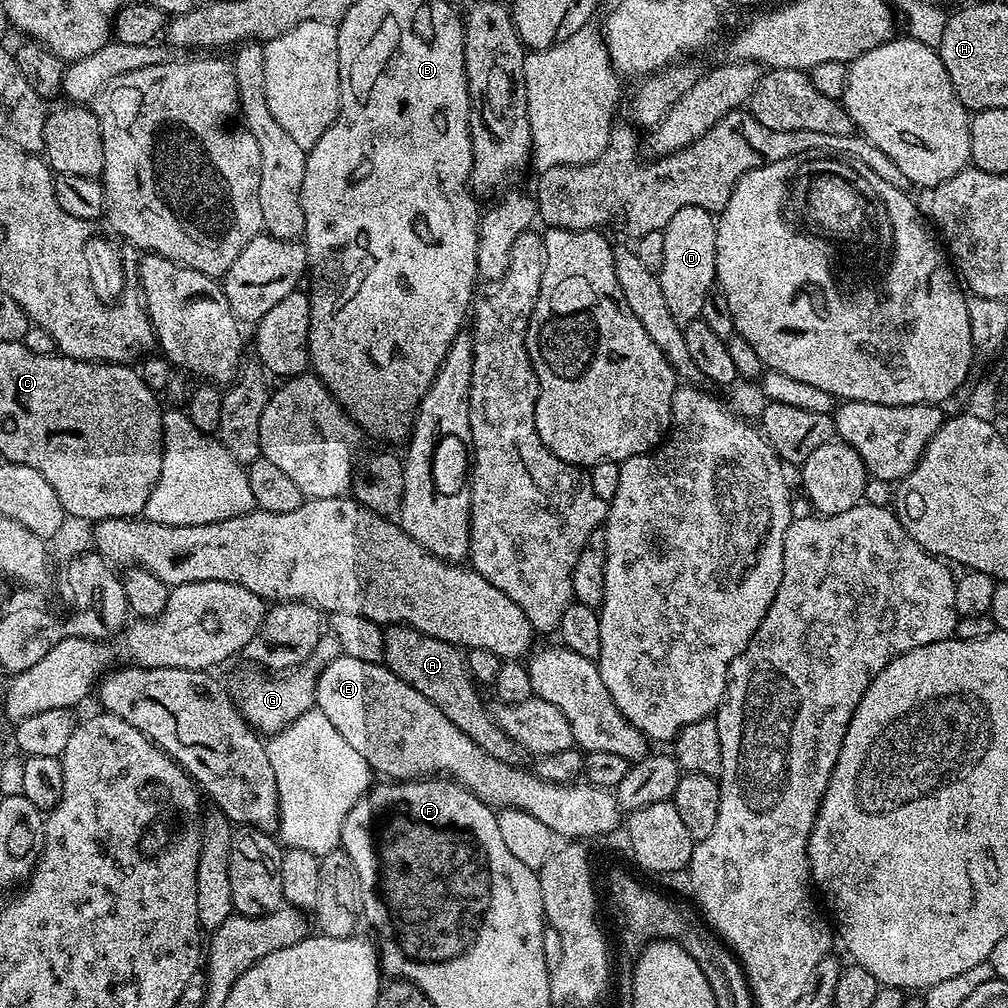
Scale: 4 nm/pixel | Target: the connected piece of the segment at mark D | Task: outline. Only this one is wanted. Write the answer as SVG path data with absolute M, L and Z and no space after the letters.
M682 206L663 230L664 253L658 270L662 295L681 326L701 319L703 300L716 284L716 216L698 206Z

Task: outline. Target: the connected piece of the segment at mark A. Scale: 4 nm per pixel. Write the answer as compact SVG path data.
M390 624L383 629L384 655L382 663L402 682L414 686L422 698L434 702L462 734L466 734L486 754L498 758L507 764L519 765L522 750L498 726L495 715L484 706L478 686L468 673L465 653L450 642L442 642L433 636L423 636L417 628L408 624Z

